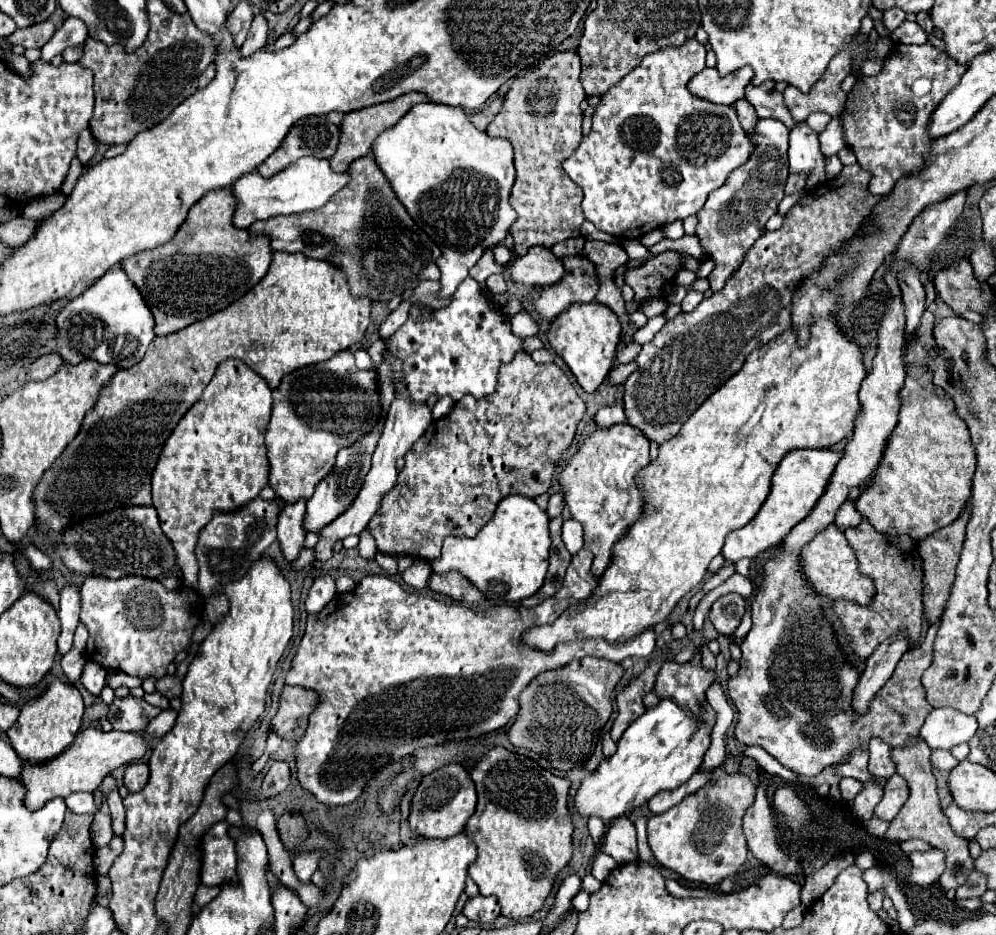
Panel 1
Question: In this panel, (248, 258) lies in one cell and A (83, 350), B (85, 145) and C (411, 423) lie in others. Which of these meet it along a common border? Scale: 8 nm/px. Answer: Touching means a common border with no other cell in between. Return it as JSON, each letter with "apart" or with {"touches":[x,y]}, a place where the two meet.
{"A":{"touches":[143,296]},"B":"apart","C":"apart"}

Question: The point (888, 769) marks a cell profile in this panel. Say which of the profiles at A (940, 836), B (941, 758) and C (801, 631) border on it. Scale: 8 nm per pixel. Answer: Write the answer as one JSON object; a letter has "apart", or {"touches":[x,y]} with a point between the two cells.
{"A":{"touches":[893,759]},"B":"apart","C":{"touches":[880,739]}}

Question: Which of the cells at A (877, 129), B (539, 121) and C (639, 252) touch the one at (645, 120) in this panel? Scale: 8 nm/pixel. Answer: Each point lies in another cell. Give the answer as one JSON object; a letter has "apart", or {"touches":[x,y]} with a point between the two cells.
{"A":"apart","B":{"touches":[574,181]},"C":{"touches":[631,238]}}

